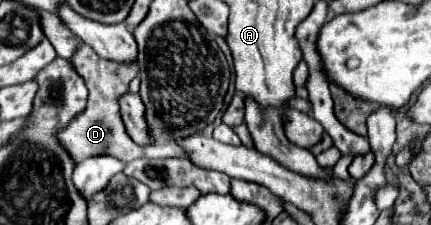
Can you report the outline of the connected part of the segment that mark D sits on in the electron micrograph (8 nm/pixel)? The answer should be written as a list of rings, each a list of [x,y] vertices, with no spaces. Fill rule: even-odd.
[[[79,44],[77,52],[69,58],[69,62],[71,62],[71,68],[85,80],[85,86],[89,90],[89,100],[87,100],[85,110],[81,114],[77,114],[65,128],[61,128],[57,132],[59,144],[65,146],[65,152],[69,152],[69,156],[75,162],[87,160],[89,156],[117,156],[117,160],[121,160],[125,164],[129,164],[141,156],[145,156],[145,158],[183,156],[183,152],[177,144],[173,144],[173,146],[163,144],[163,148],[139,146],[129,138],[125,124],[121,120],[119,98],[129,92],[129,82],[137,76],[137,66],[125,66],[125,64],[111,62],[111,60],[103,60],[87,44]]]

